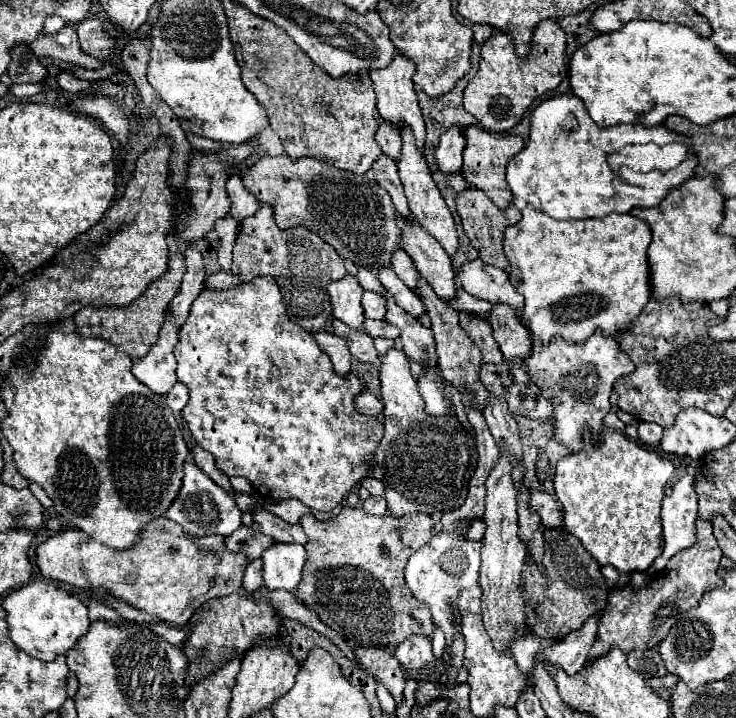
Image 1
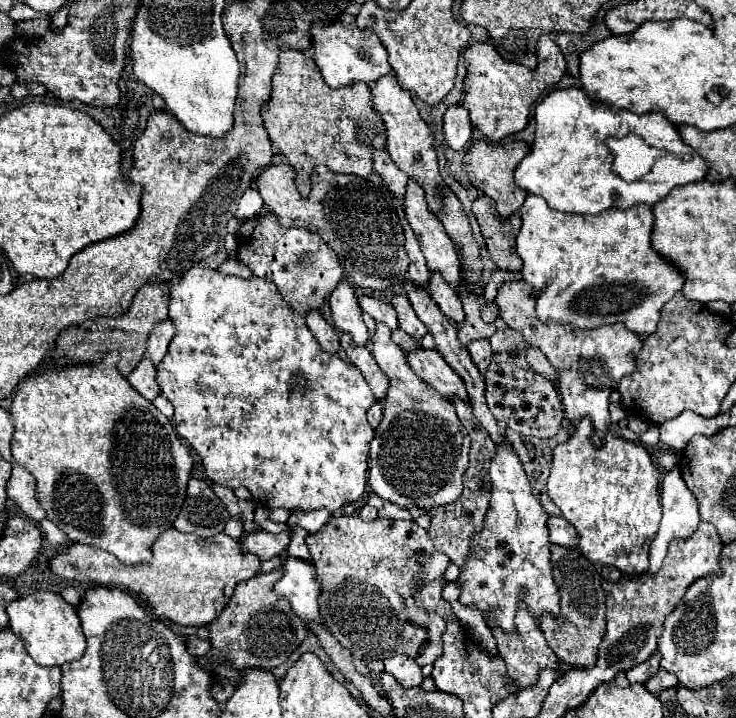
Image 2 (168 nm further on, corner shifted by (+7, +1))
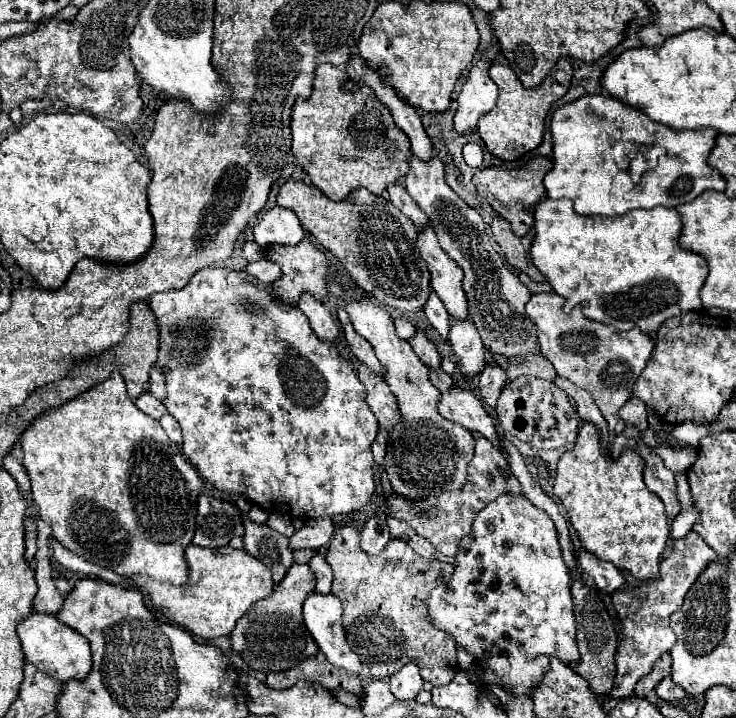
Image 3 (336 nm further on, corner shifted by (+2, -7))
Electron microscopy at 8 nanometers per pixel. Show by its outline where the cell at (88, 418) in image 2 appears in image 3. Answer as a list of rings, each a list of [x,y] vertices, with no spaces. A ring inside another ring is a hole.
[[[116,371],[110,375],[108,381],[88,389],[86,393],[78,395],[76,399],[64,403],[58,409],[52,409],[50,413],[44,413],[42,417],[38,417],[20,437],[22,443],[22,451],[24,451],[24,467],[28,471],[30,483],[32,483],[32,501],[38,507],[38,515],[42,521],[46,521],[52,527],[52,537],[62,543],[68,551],[84,557],[86,561],[106,567],[122,577],[132,577],[132,575],[148,575],[152,579],[158,581],[168,581],[174,585],[186,585],[188,581],[188,565],[184,559],[184,549],[192,543],[194,531],[196,531],[196,501],[202,489],[202,477],[200,473],[186,461],[186,457],[182,455],[182,451],[178,449],[178,445],[170,443],[170,439],[166,437],[166,431],[160,427],[158,421],[146,417],[146,413],[142,413],[132,399],[128,399],[126,395],[126,385],[122,375]]]

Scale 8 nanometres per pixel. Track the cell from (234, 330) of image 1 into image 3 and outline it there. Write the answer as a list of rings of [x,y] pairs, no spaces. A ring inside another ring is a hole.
[[[206,267],[198,271],[184,289],[154,293],[148,303],[160,327],[160,353],[156,367],[166,379],[166,409],[182,427],[184,457],[198,469],[198,473],[206,481],[210,481],[216,489],[224,493],[232,491],[246,497],[250,503],[268,513],[286,513],[300,519],[346,515],[350,511],[362,509],[370,501],[374,493],[374,457],[370,447],[378,433],[378,421],[366,405],[366,389],[362,381],[358,381],[354,367],[340,357],[332,343],[326,343],[314,335],[308,317],[298,307],[284,303],[270,285],[254,281],[254,277],[250,277],[246,271],[234,271],[228,267]]]

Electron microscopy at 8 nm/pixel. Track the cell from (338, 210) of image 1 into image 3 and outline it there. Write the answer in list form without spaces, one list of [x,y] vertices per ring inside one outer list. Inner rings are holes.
[[[286,181],[278,193],[278,205],[290,207],[302,227],[340,259],[356,285],[362,285],[362,291],[372,299],[400,311],[424,309],[432,287],[428,267],[416,247],[418,229],[388,199],[376,197],[366,189],[356,189],[344,201],[336,203],[314,185]]]

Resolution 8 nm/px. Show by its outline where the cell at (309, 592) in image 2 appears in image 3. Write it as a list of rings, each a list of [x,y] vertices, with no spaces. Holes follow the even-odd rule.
[[[308,595],[304,603],[304,623],[326,659],[340,669],[360,673],[360,657],[350,649],[342,627],[342,603],[334,595]]]

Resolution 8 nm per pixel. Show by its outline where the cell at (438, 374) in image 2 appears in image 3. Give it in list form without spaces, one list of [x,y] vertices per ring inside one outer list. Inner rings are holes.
[[[454,385],[450,393],[442,395],[438,413],[456,425],[462,425],[470,433],[484,435],[496,449],[502,451],[502,441],[498,441],[496,421],[492,415],[486,413],[482,401],[472,391]]]

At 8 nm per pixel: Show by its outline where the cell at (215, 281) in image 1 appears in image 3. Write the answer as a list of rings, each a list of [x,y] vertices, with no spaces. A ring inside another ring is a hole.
[[[258,261],[258,263],[248,263],[246,271],[250,275],[254,275],[258,281],[262,281],[264,285],[274,283],[278,277],[282,277],[282,271],[278,265],[274,265],[272,261]]]

